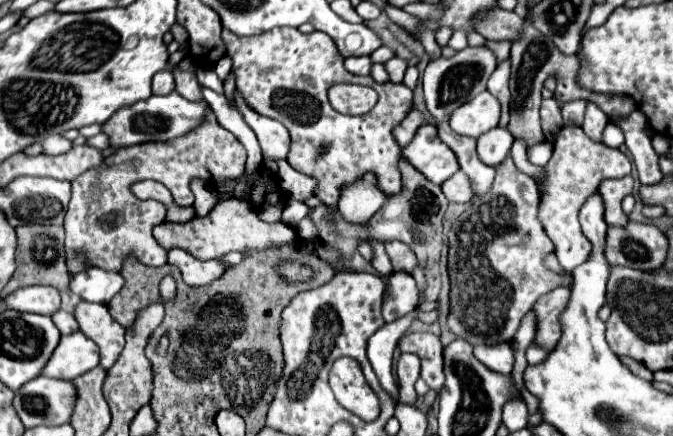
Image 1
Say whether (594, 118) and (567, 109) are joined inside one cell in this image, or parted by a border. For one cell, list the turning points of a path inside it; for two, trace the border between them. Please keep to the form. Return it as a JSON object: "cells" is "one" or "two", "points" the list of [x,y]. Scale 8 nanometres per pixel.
{"cells":"two","points":[[581,127],[581,123],[583,123],[584,121],[586,106],[588,105],[589,101]]}

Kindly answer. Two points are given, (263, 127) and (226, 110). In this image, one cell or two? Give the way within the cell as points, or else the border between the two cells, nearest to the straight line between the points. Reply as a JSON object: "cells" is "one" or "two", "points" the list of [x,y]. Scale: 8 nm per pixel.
{"cells":"two","points":[[234,99],[240,112],[244,115],[246,124],[256,134],[263,158]]}

